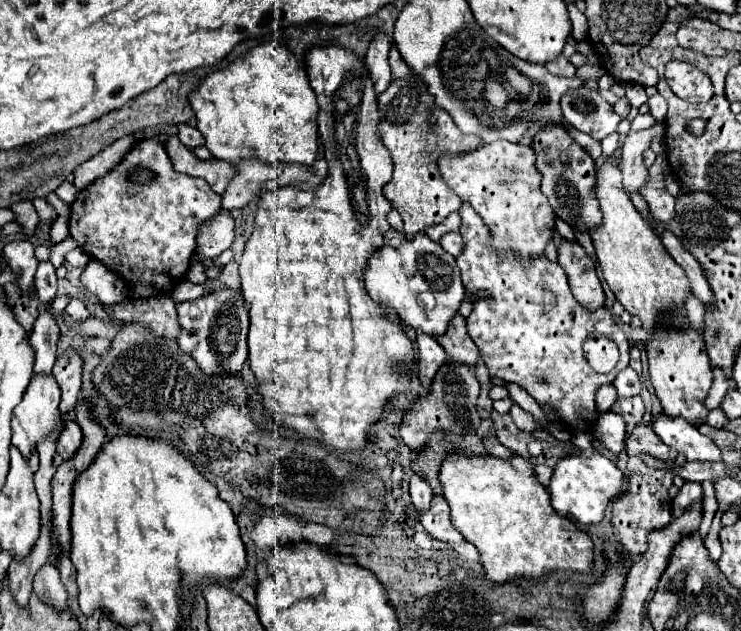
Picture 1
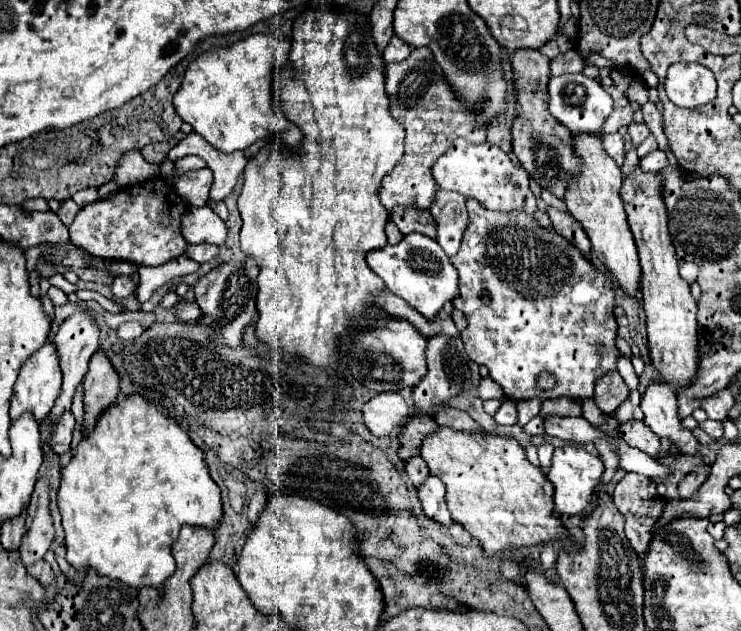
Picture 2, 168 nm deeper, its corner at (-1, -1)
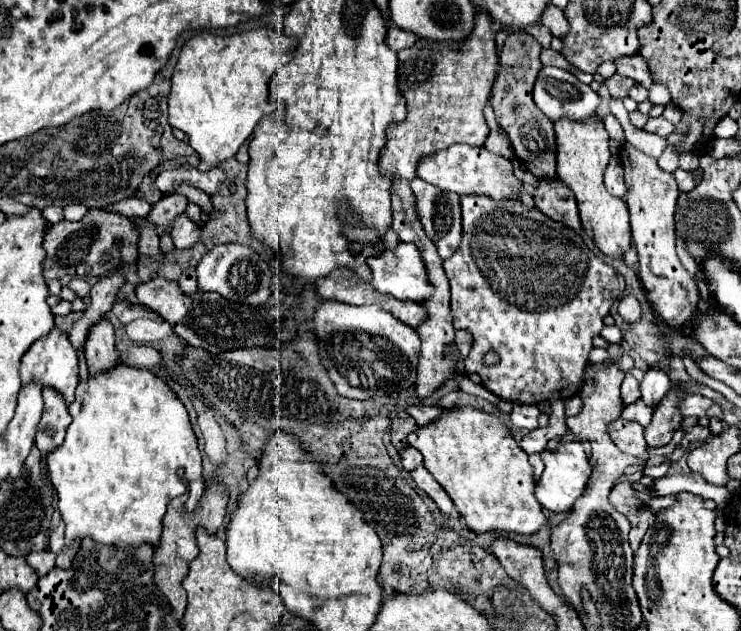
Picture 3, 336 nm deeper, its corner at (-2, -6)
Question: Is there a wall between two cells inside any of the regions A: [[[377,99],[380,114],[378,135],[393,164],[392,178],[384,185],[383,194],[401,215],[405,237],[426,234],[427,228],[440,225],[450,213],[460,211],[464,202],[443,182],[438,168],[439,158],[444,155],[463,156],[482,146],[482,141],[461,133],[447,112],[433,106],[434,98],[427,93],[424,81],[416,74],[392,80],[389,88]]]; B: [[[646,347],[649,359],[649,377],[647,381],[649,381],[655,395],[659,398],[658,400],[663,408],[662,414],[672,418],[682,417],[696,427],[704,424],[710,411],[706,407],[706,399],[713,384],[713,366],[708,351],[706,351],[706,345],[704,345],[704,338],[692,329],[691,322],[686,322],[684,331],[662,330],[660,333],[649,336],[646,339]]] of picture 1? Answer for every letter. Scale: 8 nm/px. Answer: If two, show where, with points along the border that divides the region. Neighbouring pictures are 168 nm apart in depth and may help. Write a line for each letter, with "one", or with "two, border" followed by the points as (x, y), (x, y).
A: one
B: one

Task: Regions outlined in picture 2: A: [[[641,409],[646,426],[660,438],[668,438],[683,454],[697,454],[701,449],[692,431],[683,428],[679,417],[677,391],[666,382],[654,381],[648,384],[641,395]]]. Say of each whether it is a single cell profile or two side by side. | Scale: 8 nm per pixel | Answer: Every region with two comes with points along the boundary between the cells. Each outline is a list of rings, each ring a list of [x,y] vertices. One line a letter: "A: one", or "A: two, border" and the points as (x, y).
A: one

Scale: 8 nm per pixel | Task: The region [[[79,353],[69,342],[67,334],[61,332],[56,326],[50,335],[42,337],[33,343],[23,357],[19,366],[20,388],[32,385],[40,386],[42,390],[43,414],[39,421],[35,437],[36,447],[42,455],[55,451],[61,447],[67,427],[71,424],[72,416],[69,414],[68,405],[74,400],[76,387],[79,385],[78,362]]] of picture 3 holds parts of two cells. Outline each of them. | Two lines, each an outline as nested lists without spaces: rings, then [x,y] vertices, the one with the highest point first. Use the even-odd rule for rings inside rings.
[[[56,326],[51,330],[50,335],[42,337],[38,342],[33,343],[23,357],[19,366],[20,388],[32,385],[40,386],[41,390],[52,390],[59,394],[60,398],[68,406],[74,400],[76,387],[79,385],[78,362],[79,353],[69,342],[67,334],[61,332]]]
[[[42,390],[43,414],[35,437],[36,447],[42,455],[61,447],[72,416],[68,406],[59,394],[52,390]]]

